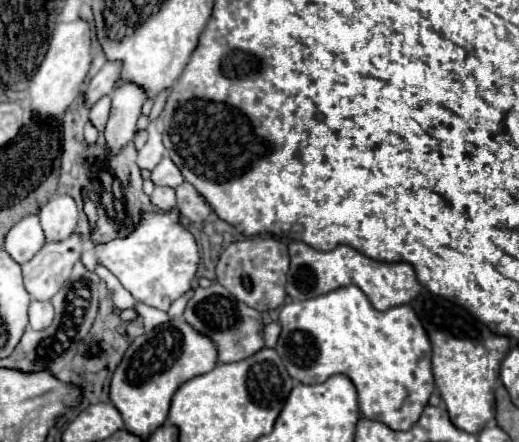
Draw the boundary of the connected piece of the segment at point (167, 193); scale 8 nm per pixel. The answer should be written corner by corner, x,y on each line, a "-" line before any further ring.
156,187
150,199
158,209
170,209
172,205
176,205
176,193
172,187

